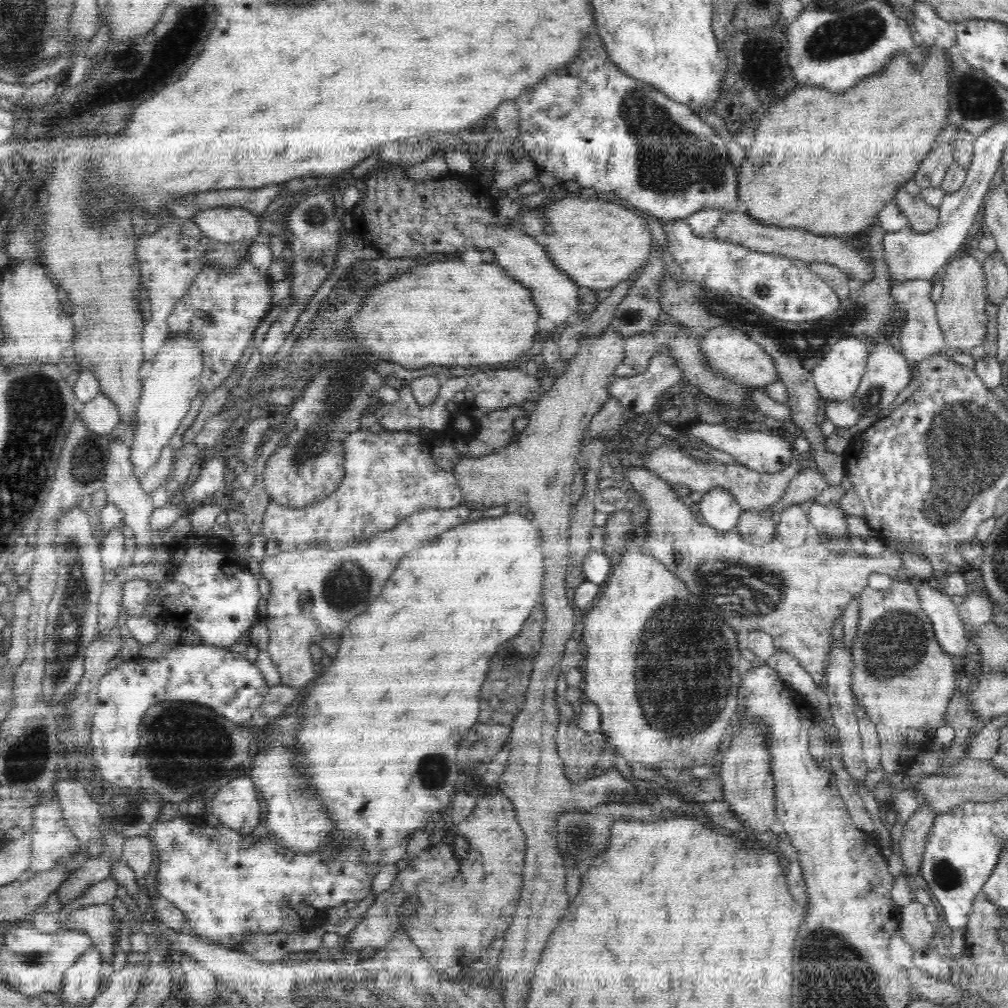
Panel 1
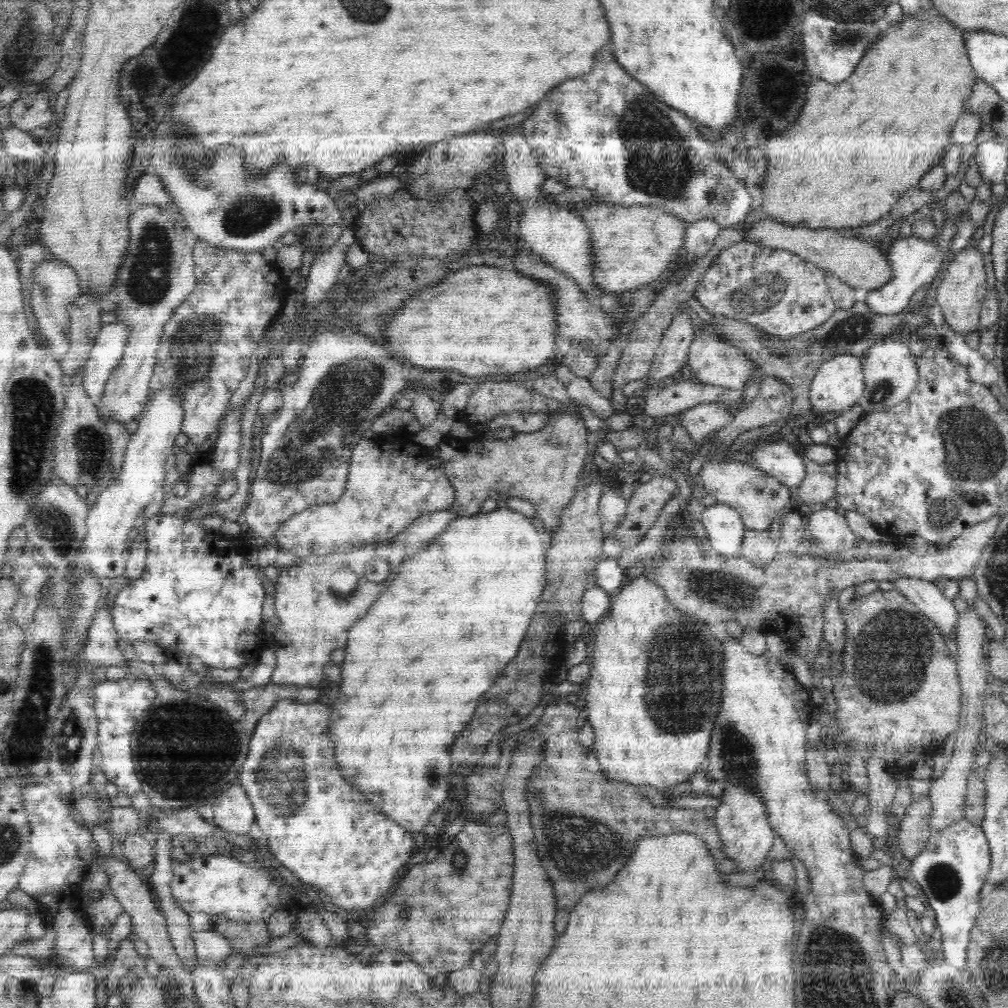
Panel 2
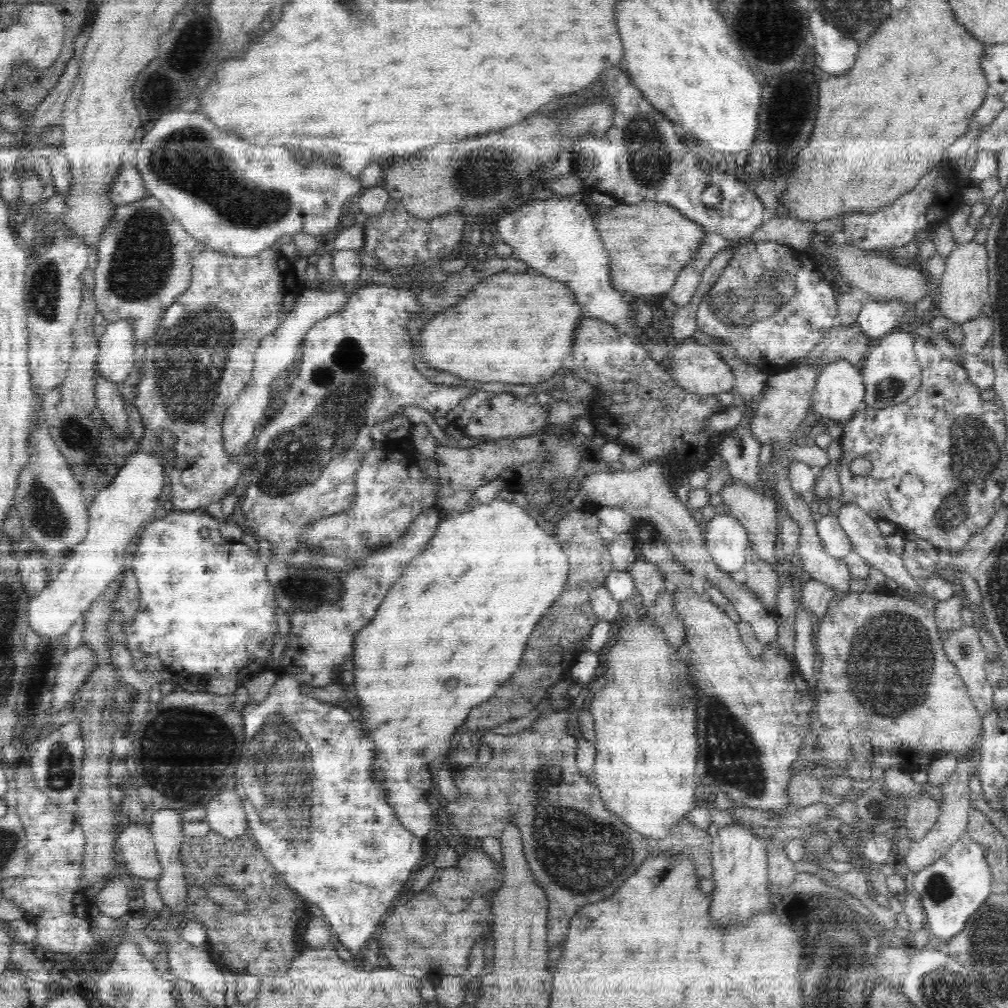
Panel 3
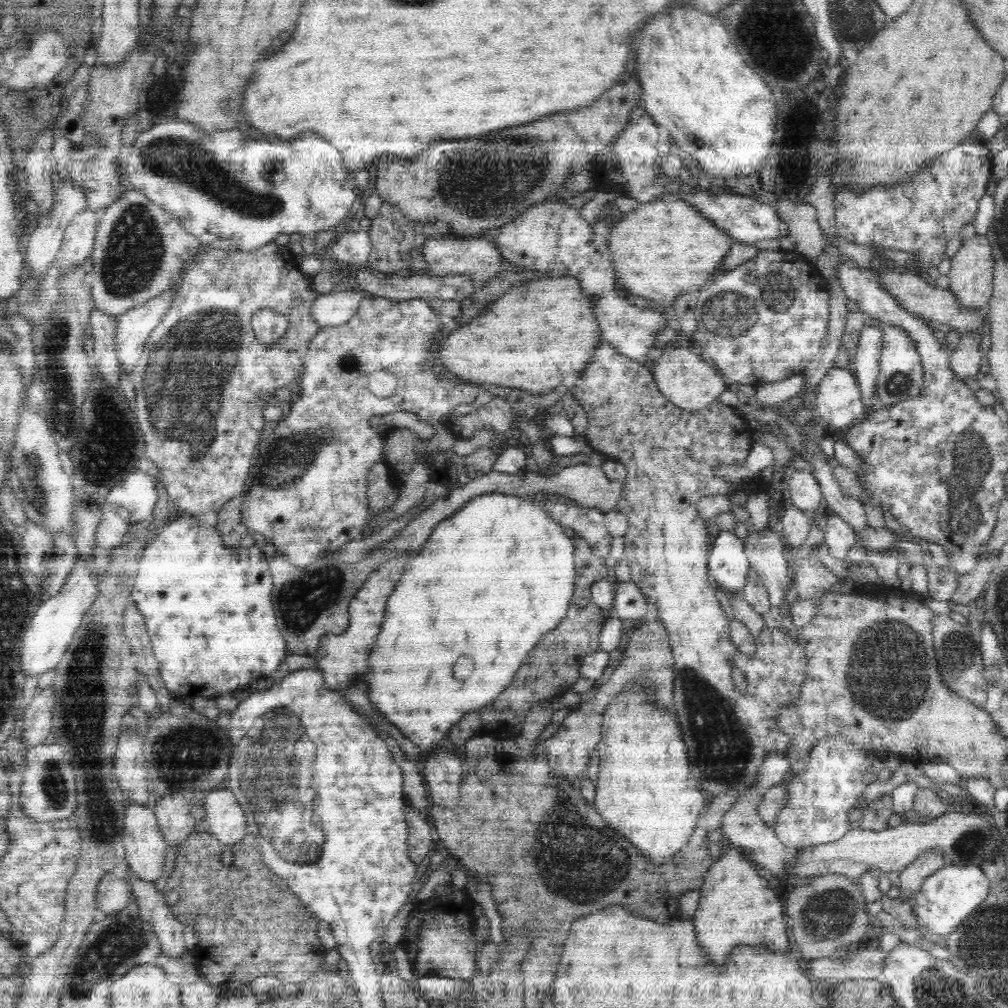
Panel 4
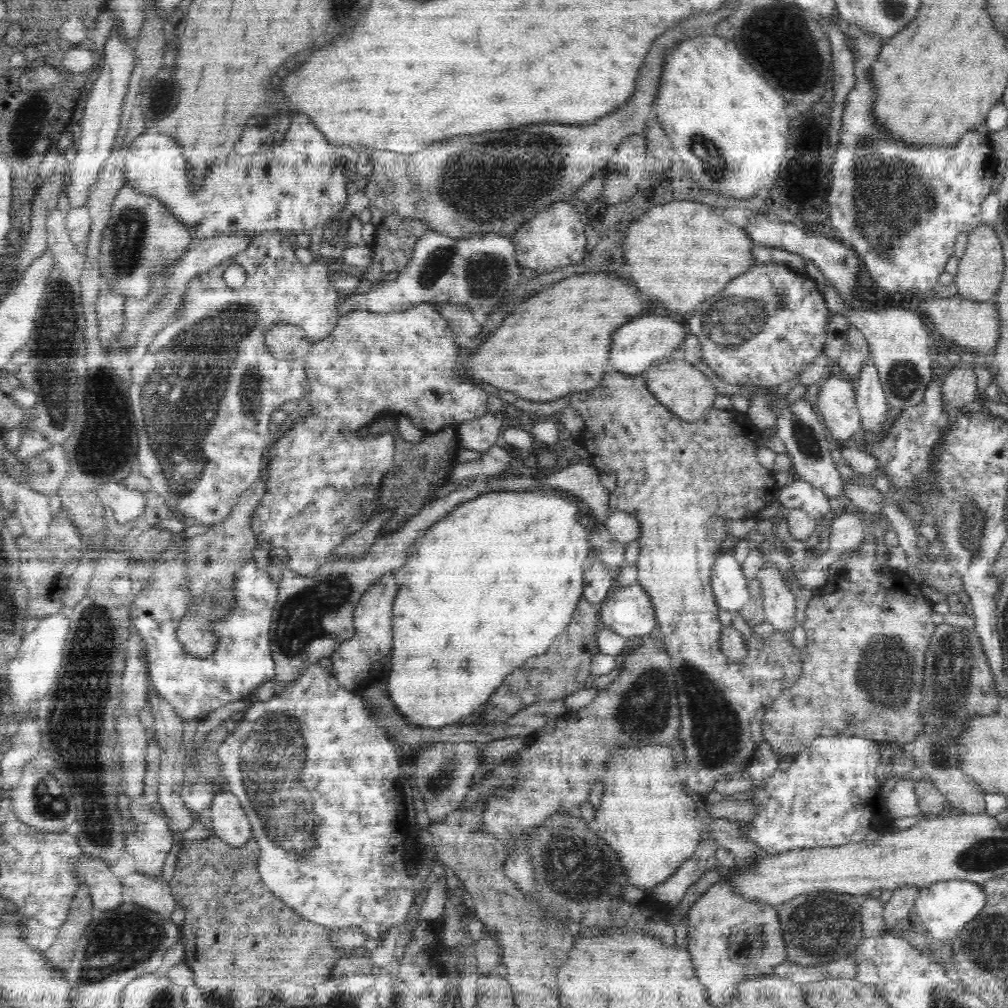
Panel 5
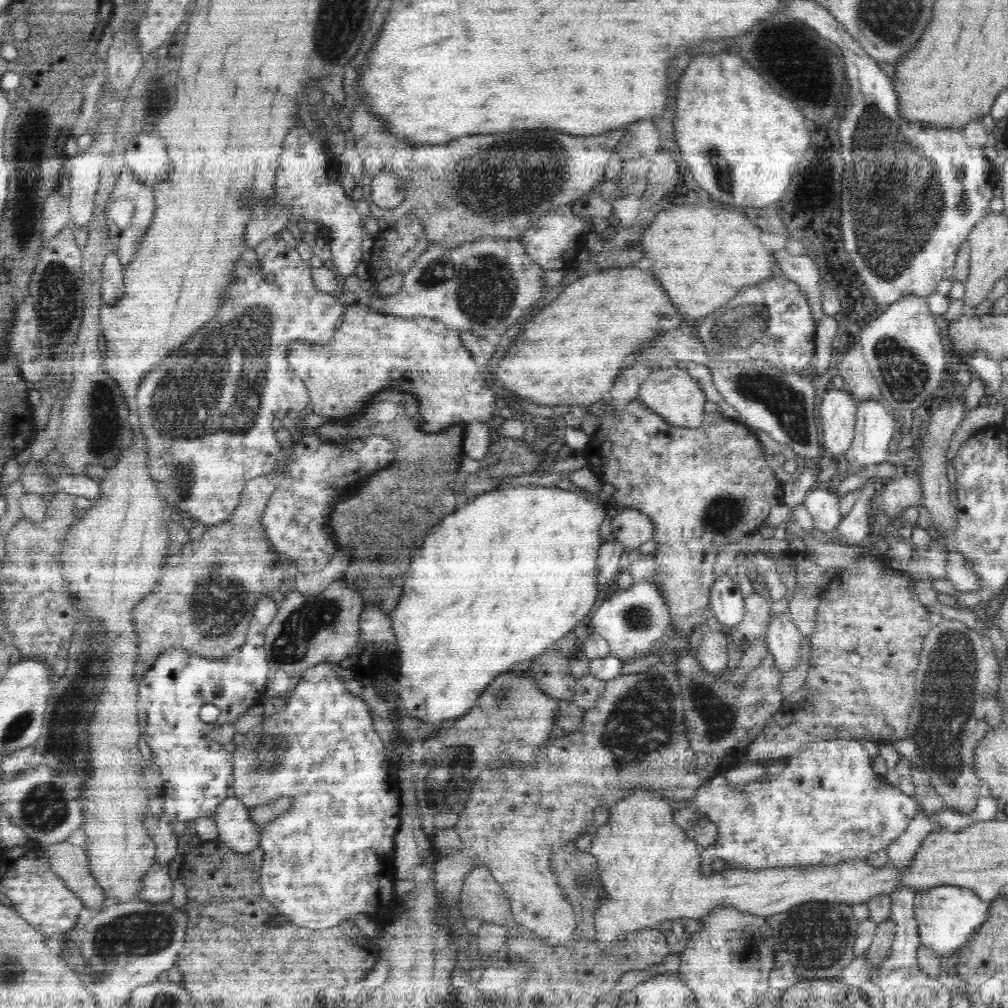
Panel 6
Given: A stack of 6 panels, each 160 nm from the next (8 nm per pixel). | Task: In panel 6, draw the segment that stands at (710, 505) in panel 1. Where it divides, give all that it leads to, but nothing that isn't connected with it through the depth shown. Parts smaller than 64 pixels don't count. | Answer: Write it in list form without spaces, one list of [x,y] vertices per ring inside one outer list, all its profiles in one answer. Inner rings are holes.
[[[726,574],[716,579],[711,589],[709,607],[724,631],[730,632],[732,627],[736,627],[745,613],[745,599],[738,580]]]

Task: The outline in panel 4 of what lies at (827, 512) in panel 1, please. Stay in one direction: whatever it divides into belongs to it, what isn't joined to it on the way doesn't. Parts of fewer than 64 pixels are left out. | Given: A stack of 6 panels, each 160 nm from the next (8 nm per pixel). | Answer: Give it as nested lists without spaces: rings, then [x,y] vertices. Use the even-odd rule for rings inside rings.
[[[830,513],[824,533],[824,546],[833,558],[846,559],[850,548],[859,540],[856,531],[840,516]]]

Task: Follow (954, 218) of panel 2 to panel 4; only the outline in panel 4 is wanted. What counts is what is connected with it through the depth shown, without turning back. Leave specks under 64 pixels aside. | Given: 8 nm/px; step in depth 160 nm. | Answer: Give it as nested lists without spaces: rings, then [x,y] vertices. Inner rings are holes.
[[[866,322],[860,332],[855,360],[851,369],[855,374],[861,398],[864,398],[863,405],[867,412],[878,406],[876,382],[878,372],[880,372],[881,348],[881,328]]]

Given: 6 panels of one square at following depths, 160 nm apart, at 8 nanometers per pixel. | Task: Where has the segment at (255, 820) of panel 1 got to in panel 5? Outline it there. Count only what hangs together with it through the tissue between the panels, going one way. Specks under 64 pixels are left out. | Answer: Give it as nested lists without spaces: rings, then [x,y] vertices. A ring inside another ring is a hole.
[[[232,791],[216,793],[206,812],[212,821],[213,835],[230,846],[240,847],[253,839],[250,821]]]

